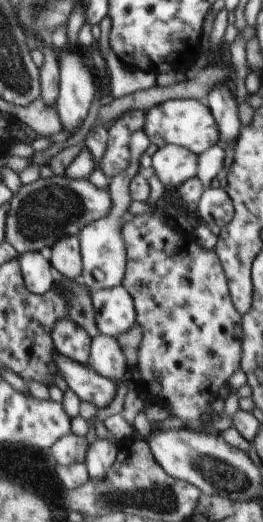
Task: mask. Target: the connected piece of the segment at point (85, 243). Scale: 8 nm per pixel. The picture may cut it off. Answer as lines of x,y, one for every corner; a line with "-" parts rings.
136,130
136,132
132,133
129,144
131,148
131,163
124,172
113,176
109,184
109,195
111,196
110,212
104,218
84,225
84,228
81,228
77,234
83,262
83,271
78,281
80,284
85,285
90,293
102,289
114,288
124,280
127,267
127,250
121,230
123,229
123,224
129,220
125,217
133,201
129,186
132,177
138,173
140,166
139,158
146,151
146,148
150,146
150,143
150,139
145,135
143,130

